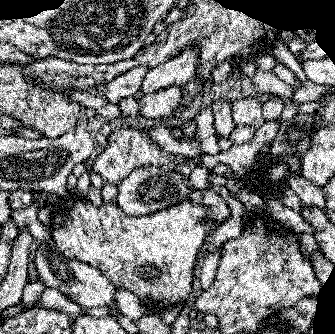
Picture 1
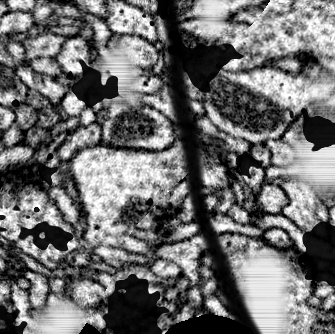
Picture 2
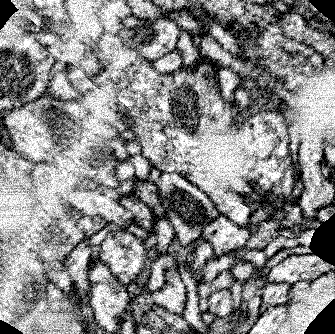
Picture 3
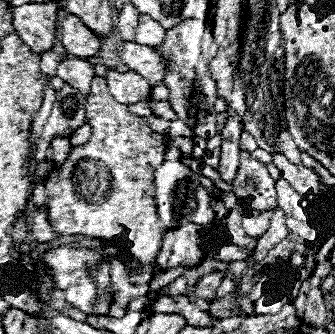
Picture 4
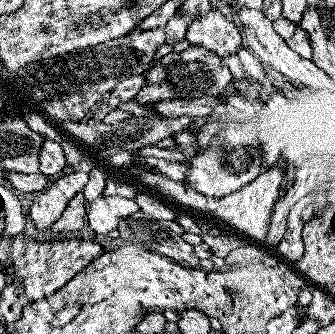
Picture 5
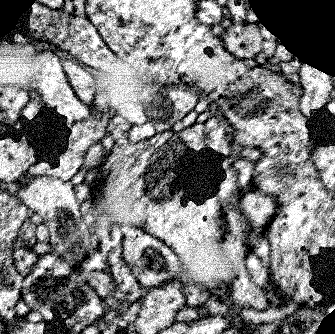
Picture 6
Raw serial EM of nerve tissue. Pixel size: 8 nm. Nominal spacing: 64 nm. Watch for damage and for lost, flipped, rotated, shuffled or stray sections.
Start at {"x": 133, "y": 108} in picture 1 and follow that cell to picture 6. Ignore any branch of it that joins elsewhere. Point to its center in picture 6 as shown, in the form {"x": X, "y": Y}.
{"x": 25, "y": 261}

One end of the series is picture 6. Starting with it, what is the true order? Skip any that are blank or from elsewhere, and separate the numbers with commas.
6, 5, 4, 3, 2, 1

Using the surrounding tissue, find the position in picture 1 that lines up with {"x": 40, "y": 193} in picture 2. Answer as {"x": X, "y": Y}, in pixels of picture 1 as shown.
{"x": 240, "y": 243}

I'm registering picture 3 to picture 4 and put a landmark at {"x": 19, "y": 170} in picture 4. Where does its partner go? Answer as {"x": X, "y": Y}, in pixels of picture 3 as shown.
{"x": 229, "y": 33}

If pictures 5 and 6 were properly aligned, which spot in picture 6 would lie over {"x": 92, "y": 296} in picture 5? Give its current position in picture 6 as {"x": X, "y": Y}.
{"x": 134, "y": 35}

